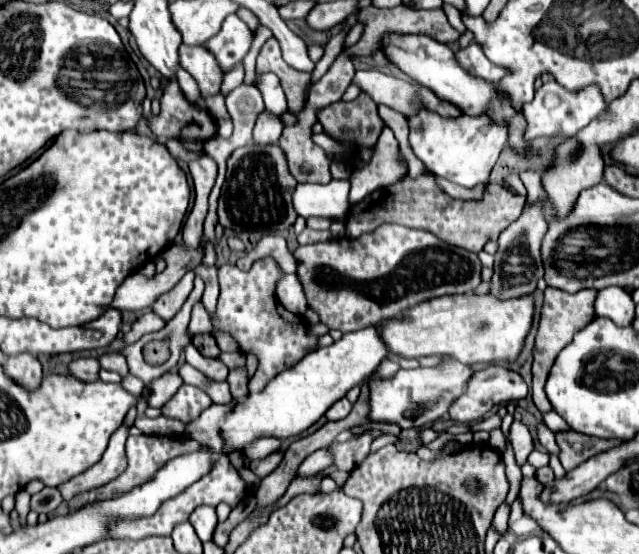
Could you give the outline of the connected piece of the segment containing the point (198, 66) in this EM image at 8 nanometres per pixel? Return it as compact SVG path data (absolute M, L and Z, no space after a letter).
M182 44L178 50L180 56L180 66L192 74L192 78L198 82L200 86L200 100L196 102L200 108L206 108L204 98L210 94L218 94L220 86L222 86L222 78L224 72L218 64L218 60L212 56L212 52L204 46L188 46Z

